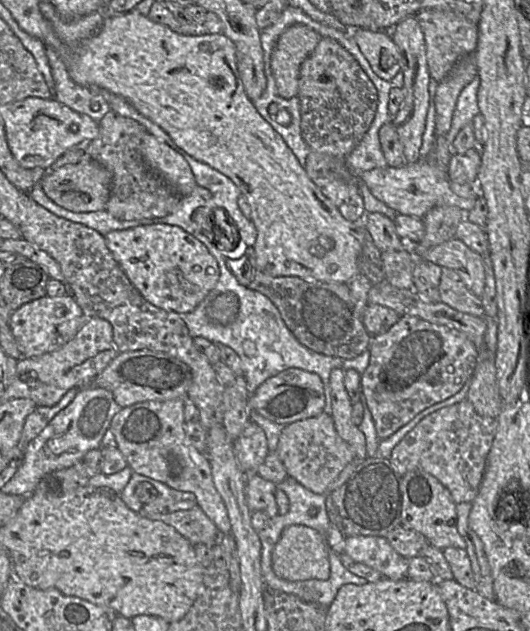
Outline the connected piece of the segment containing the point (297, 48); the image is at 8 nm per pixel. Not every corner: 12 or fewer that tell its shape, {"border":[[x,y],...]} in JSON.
{"border":[[294,24],[271,61],[280,97],[298,96],[301,65],[318,32]]}

